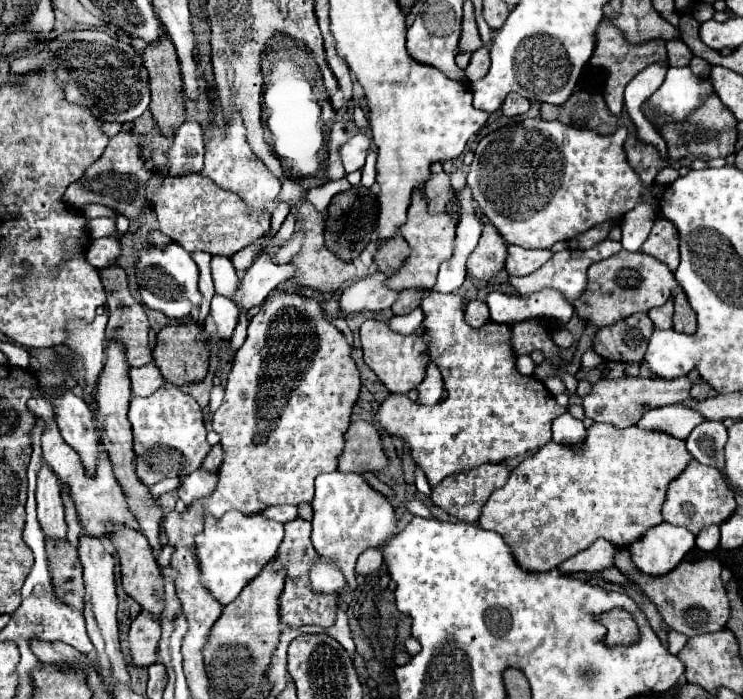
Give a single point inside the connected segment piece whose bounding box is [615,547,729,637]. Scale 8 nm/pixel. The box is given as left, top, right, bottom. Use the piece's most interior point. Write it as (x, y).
(691, 599)

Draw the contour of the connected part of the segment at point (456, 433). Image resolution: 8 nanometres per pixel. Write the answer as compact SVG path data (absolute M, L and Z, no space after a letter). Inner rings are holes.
M427 293L421 301L425 311L423 335L401 335L391 331L385 323L365 321L361 325L361 345L365 363L375 371L375 375L385 383L389 396L379 405L377 421L387 433L393 433L411 443L411 453L415 463L419 463L429 479L429 485L437 485L441 479L455 471L467 471L483 463L501 463L505 459L527 453L529 449L539 449L551 441L551 423L555 417L565 413L565 407L557 405L555 397L545 389L535 377L525 377L517 371L517 355L511 347L511 325L507 323L485 323L481 329L473 329L465 323L464 303L453 293ZM433 363L443 375L447 395L433 407L425 407L412 401L407 395L425 379L427 365Z

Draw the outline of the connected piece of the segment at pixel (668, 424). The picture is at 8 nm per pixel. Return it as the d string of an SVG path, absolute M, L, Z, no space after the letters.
M667 405L649 410L639 419L637 425L641 429L653 429L685 441L689 433L703 421L705 419L693 409L687 409L683 405Z

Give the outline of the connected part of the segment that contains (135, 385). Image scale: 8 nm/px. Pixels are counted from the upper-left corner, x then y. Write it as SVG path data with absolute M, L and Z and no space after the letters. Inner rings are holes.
M147 363L143 367L131 367L129 381L131 381L133 395L139 395L139 397L153 395L165 383L165 379L155 363Z

